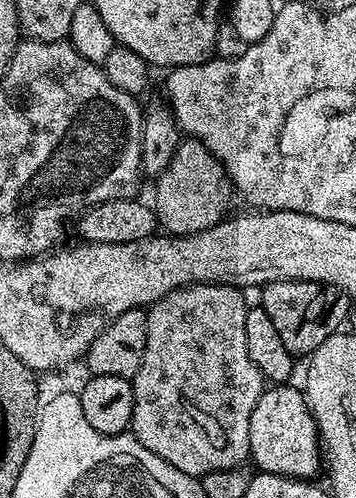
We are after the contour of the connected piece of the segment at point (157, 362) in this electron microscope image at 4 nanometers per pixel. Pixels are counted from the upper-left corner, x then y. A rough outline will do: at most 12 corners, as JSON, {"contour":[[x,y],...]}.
{"contour":[[228,283],[146,311],[132,434],[180,473],[242,467],[264,390]]}

